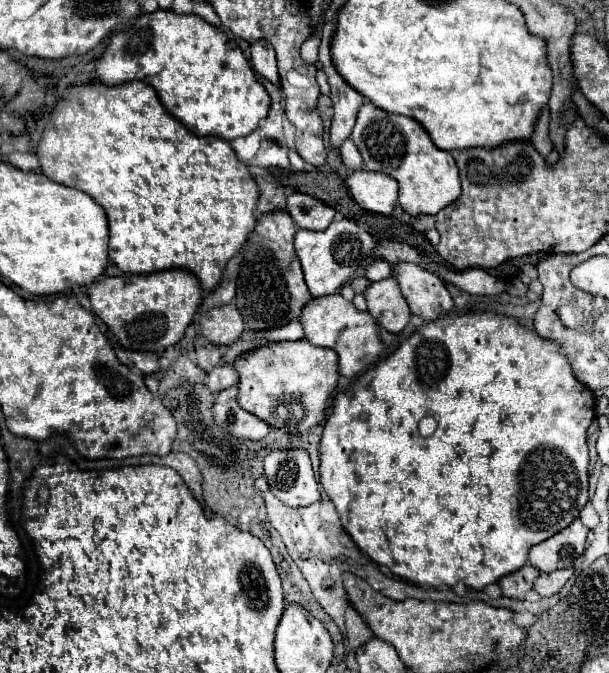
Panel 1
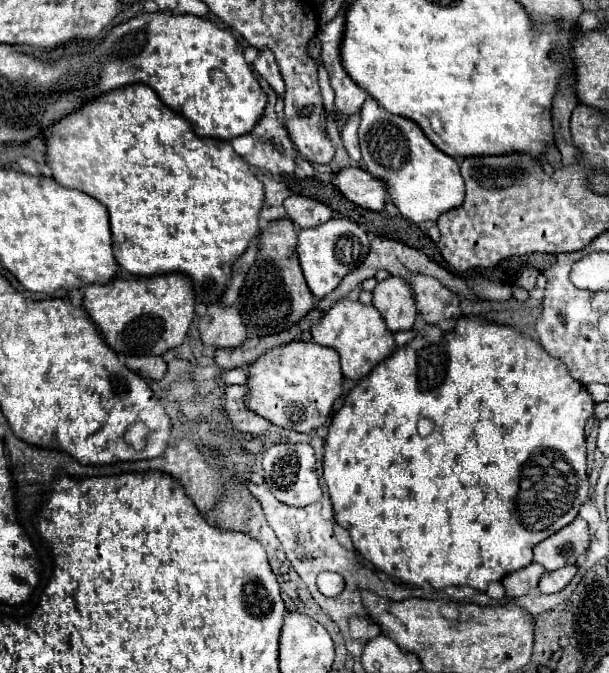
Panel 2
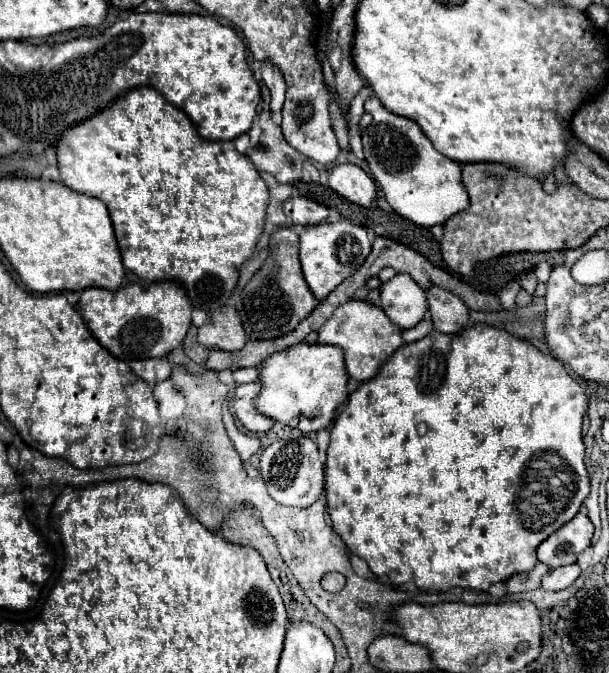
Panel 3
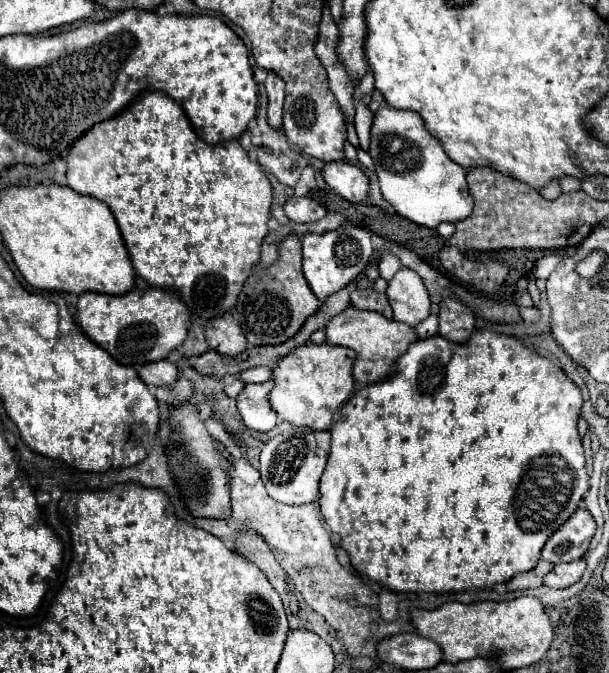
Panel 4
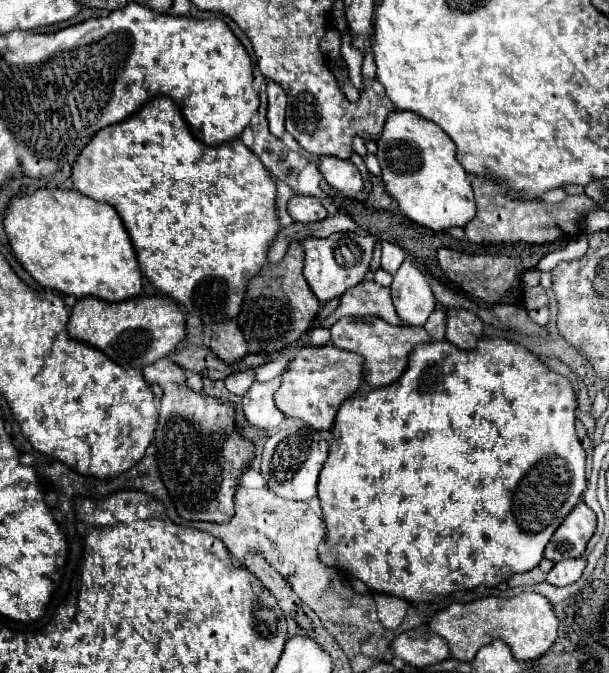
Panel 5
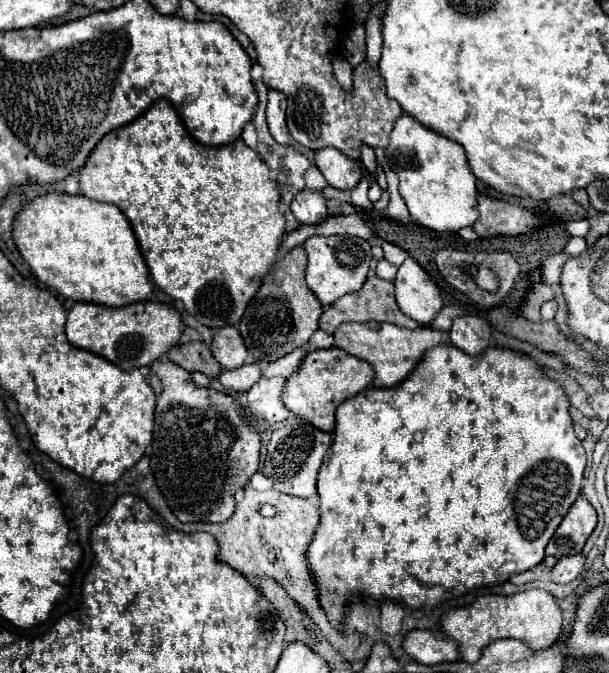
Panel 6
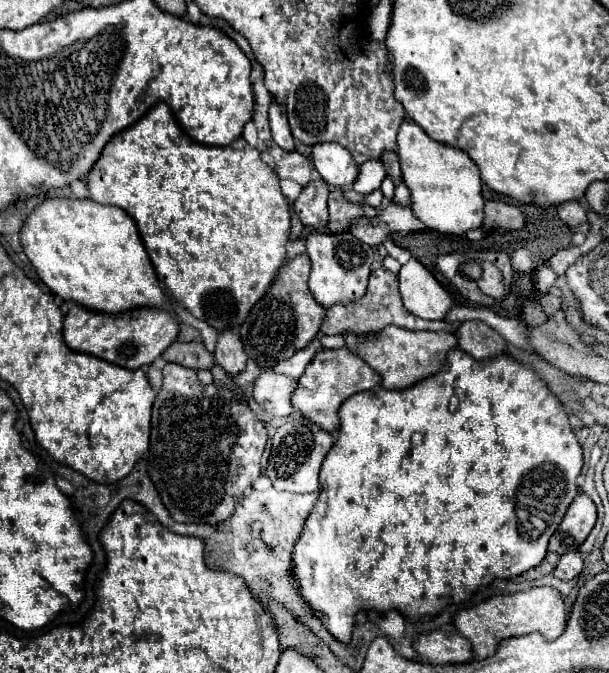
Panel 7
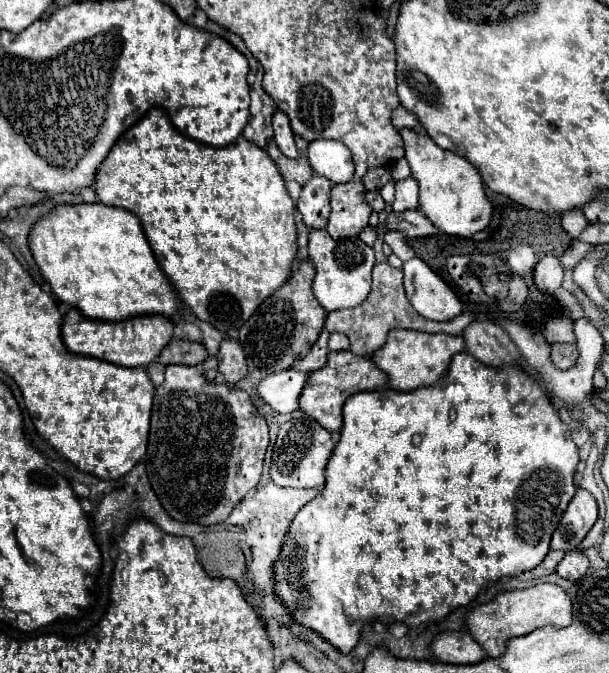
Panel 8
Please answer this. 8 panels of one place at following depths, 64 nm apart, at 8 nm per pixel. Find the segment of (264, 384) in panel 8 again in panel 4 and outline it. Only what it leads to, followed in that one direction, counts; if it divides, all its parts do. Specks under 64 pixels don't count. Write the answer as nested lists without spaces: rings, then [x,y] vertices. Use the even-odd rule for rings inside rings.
[[[272,380],[264,384],[248,384],[236,398],[242,420],[250,430],[270,432],[278,424],[278,414],[272,410],[268,400],[272,384]]]

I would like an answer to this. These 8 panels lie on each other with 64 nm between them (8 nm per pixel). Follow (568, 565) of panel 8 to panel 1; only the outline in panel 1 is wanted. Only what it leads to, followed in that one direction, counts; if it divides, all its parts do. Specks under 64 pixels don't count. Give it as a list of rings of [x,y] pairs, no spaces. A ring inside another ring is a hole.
[[[564,568],[564,570],[554,570],[550,574],[540,574],[536,578],[536,584],[534,584],[534,590],[540,594],[540,596],[552,596],[552,594],[558,594],[562,590],[562,586],[570,580],[570,576],[574,574],[574,568]]]

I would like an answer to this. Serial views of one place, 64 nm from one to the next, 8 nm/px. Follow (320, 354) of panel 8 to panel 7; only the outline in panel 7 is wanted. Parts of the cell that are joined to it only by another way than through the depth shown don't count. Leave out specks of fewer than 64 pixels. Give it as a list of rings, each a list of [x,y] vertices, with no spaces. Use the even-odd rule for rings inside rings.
[[[314,340],[306,350],[296,352],[296,356],[292,356],[292,358],[280,362],[274,370],[276,370],[276,372],[282,372],[282,374],[288,374],[288,376],[296,376],[296,378],[300,378],[300,376],[304,374],[306,366],[312,362],[312,358],[316,356],[316,352],[320,352],[320,350],[322,350],[320,340]]]

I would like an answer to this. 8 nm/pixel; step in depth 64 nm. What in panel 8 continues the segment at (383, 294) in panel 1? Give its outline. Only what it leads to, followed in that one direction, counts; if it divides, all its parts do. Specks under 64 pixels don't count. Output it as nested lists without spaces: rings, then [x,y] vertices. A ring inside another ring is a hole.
[[[420,258],[404,262],[404,288],[412,306],[428,320],[452,320],[462,314],[456,292]]]

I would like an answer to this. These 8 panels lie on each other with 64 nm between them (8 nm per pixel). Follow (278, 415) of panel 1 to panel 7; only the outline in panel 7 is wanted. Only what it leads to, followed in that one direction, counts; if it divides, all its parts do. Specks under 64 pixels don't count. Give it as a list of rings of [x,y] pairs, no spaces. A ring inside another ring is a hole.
[[[348,348],[340,350],[322,350],[306,368],[304,376],[298,380],[298,388],[292,394],[292,406],[298,408],[306,418],[320,424],[326,432],[334,432],[340,426],[338,408],[340,404],[356,392],[372,390],[380,384],[380,374],[372,370],[360,356],[350,352]]]

